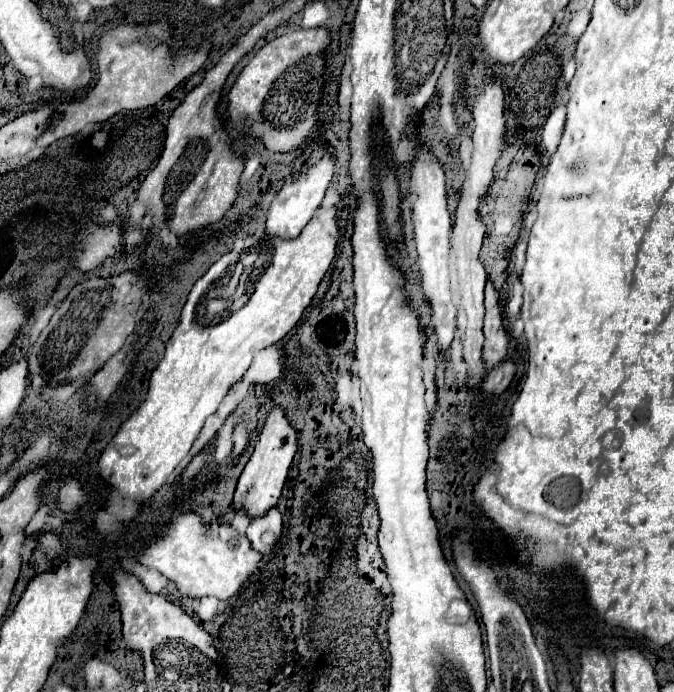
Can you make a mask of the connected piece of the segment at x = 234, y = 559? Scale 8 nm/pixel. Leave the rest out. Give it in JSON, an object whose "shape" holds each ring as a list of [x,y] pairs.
{"shape":[[[179,512],[163,530],[163,536],[141,552],[139,562],[161,572],[187,598],[199,600],[211,594],[219,600],[229,600],[241,590],[249,576],[259,570],[263,556],[251,548],[247,536],[241,536],[229,524],[219,528],[217,538],[211,538],[209,534],[209,524],[195,512]]]}

